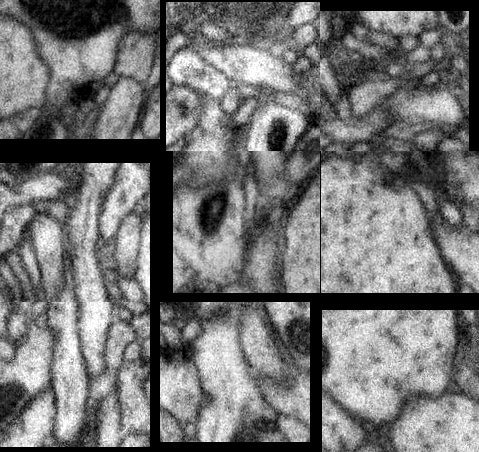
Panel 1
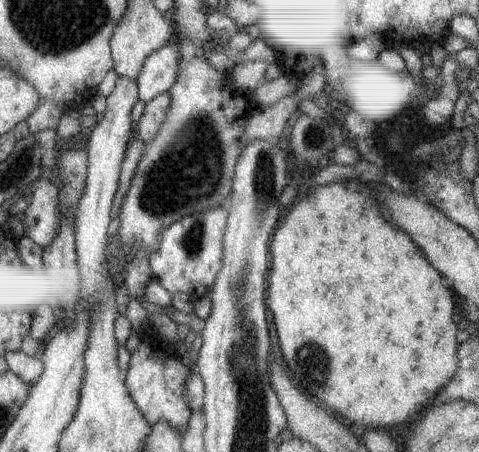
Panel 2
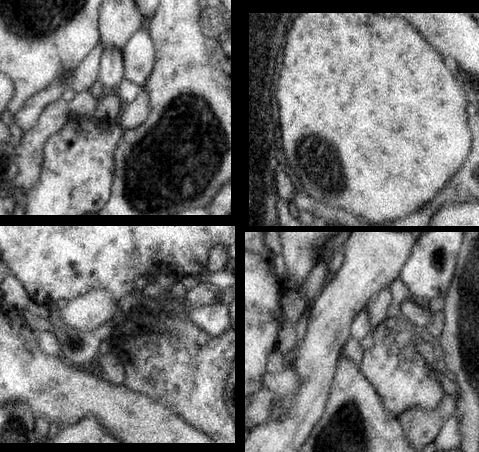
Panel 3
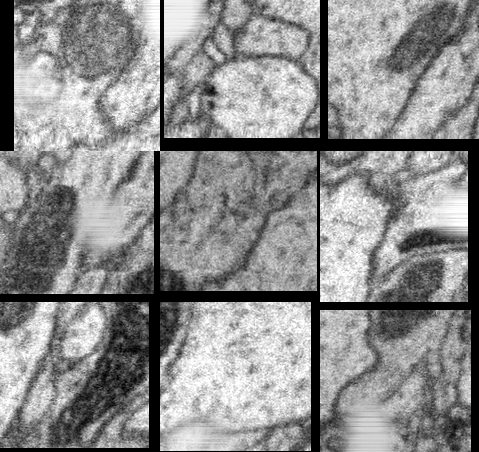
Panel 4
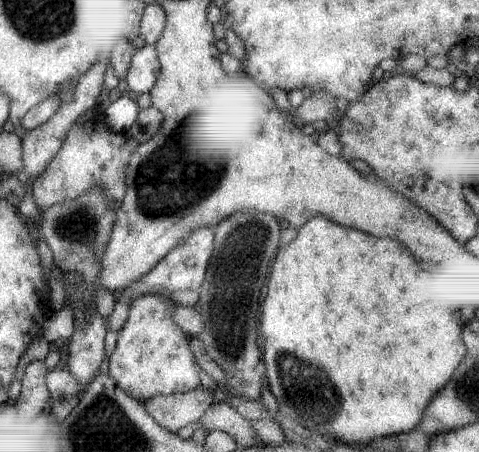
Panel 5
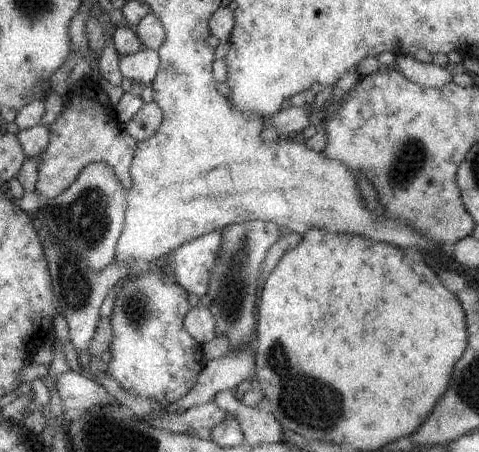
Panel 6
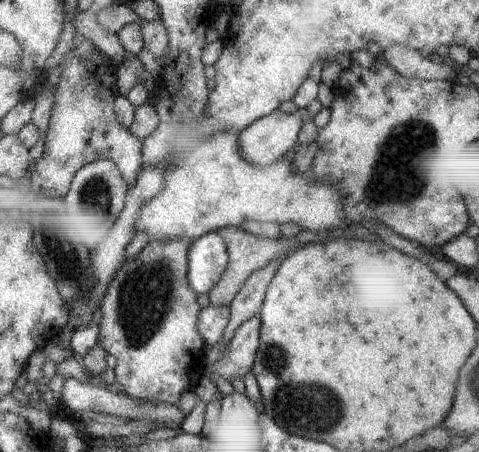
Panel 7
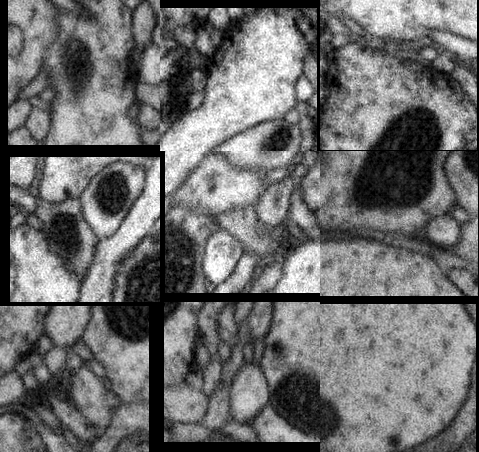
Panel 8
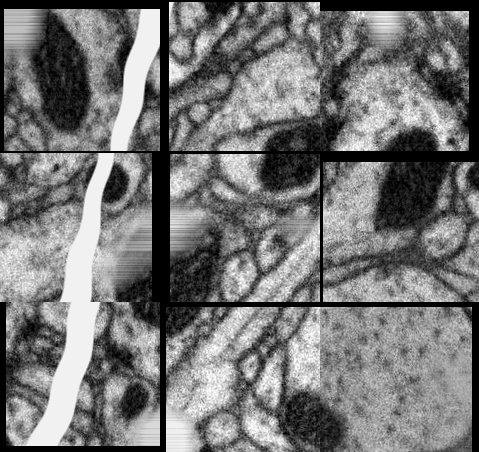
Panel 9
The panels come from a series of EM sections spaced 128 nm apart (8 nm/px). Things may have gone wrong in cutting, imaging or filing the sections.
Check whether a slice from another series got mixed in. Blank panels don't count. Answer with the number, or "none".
4

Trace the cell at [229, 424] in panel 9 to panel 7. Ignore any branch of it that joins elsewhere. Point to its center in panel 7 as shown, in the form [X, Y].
[79, 397]

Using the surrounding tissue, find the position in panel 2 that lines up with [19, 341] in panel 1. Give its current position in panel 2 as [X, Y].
[29, 347]

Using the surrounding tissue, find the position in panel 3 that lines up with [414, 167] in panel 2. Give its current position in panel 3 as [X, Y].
[170, 383]

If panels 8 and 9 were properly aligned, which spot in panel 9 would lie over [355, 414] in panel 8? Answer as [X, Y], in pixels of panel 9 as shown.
[366, 422]

